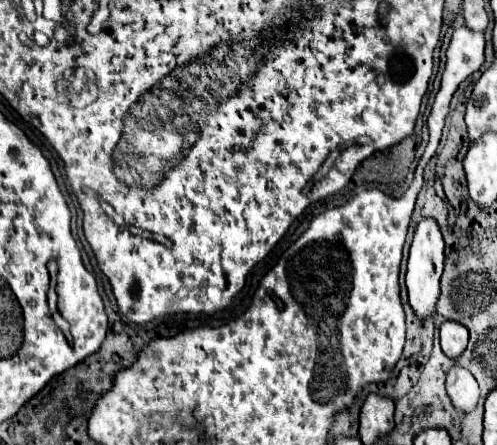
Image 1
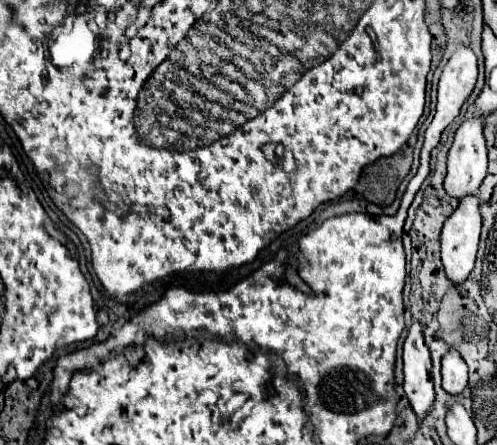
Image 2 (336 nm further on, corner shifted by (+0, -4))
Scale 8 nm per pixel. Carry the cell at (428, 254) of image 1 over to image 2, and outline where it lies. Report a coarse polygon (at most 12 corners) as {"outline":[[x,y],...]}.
{"outline":[[422,326],[404,342],[404,392],[422,422],[434,402]]}

